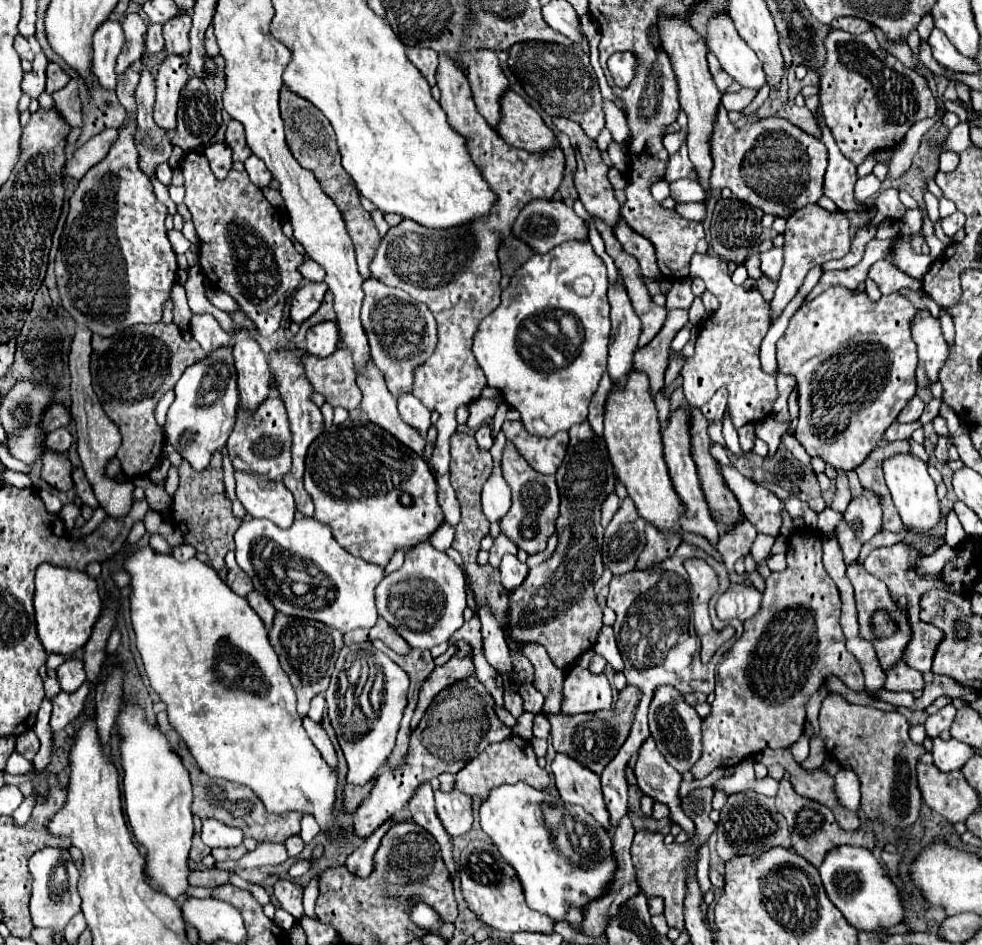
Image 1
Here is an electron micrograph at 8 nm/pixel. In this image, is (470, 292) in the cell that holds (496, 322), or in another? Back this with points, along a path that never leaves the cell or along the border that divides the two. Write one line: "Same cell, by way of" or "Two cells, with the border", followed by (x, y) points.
Two cells, with the border (488, 385), (487, 378), (472, 352), (473, 335), (477, 332), (480, 322), (499, 306), (502, 291)

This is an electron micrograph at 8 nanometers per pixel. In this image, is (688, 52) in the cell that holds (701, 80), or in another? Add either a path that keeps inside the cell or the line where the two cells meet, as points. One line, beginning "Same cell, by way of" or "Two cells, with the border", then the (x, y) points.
Same cell, by way of (695, 65)

